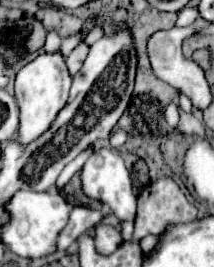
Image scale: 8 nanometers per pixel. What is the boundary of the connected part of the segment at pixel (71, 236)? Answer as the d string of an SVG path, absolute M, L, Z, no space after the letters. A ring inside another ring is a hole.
M76 205L70 213L68 225L62 229L62 235L58 235L58 247L56 251L66 251L82 233L96 227L102 221L102 213L84 205Z

